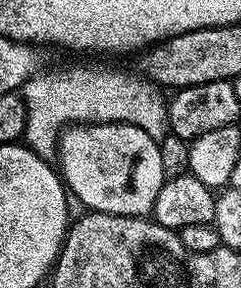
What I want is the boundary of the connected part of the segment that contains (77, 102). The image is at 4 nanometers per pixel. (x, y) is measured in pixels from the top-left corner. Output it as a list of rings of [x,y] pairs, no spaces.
[[[73,66],[70,70],[61,70],[58,74],[38,73],[29,79],[19,91],[26,104],[26,130],[24,145],[34,150],[40,158],[52,159],[57,153],[58,138],[61,131],[74,123],[126,122],[138,125],[148,136],[160,140],[169,130],[169,107],[162,87],[144,76],[136,78],[133,74],[124,74],[121,70],[96,70],[93,66]]]

